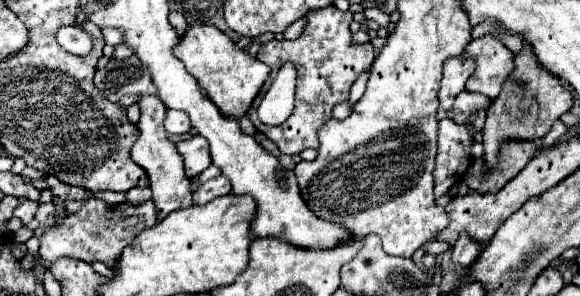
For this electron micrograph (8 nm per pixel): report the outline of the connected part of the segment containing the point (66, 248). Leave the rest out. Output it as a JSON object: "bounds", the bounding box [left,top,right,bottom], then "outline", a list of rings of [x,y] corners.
{"bounds":[40,195,156,267],"outline":[[[88,195],[84,205],[76,213],[64,213],[64,217],[56,217],[54,213],[46,219],[46,227],[40,239],[40,257],[46,261],[56,261],[60,257],[80,259],[84,263],[102,261],[106,267],[116,267],[116,259],[120,259],[120,251],[136,239],[136,235],[148,227],[156,225],[156,207],[152,201],[144,201],[140,205],[108,205],[94,195]]]}

